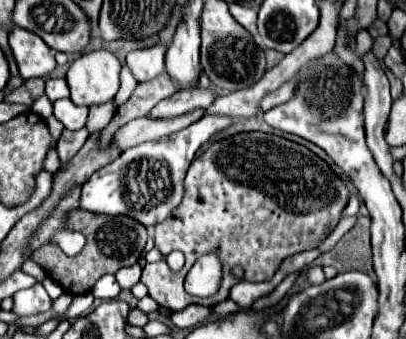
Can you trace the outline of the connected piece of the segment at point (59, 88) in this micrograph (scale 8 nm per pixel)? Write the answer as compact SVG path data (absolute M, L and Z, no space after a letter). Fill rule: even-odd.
M46 79L46 95L48 95L50 101L68 97L70 91L68 91L68 83L66 83L66 79Z

